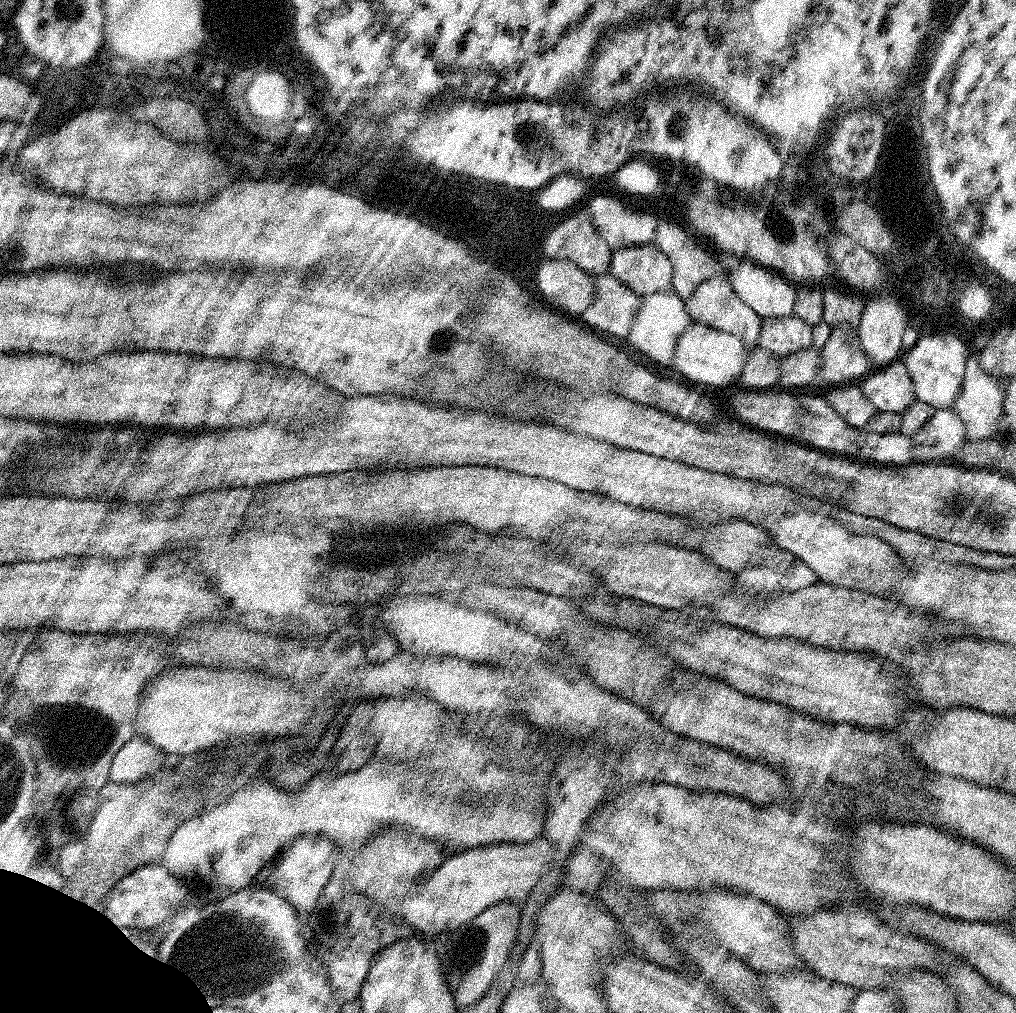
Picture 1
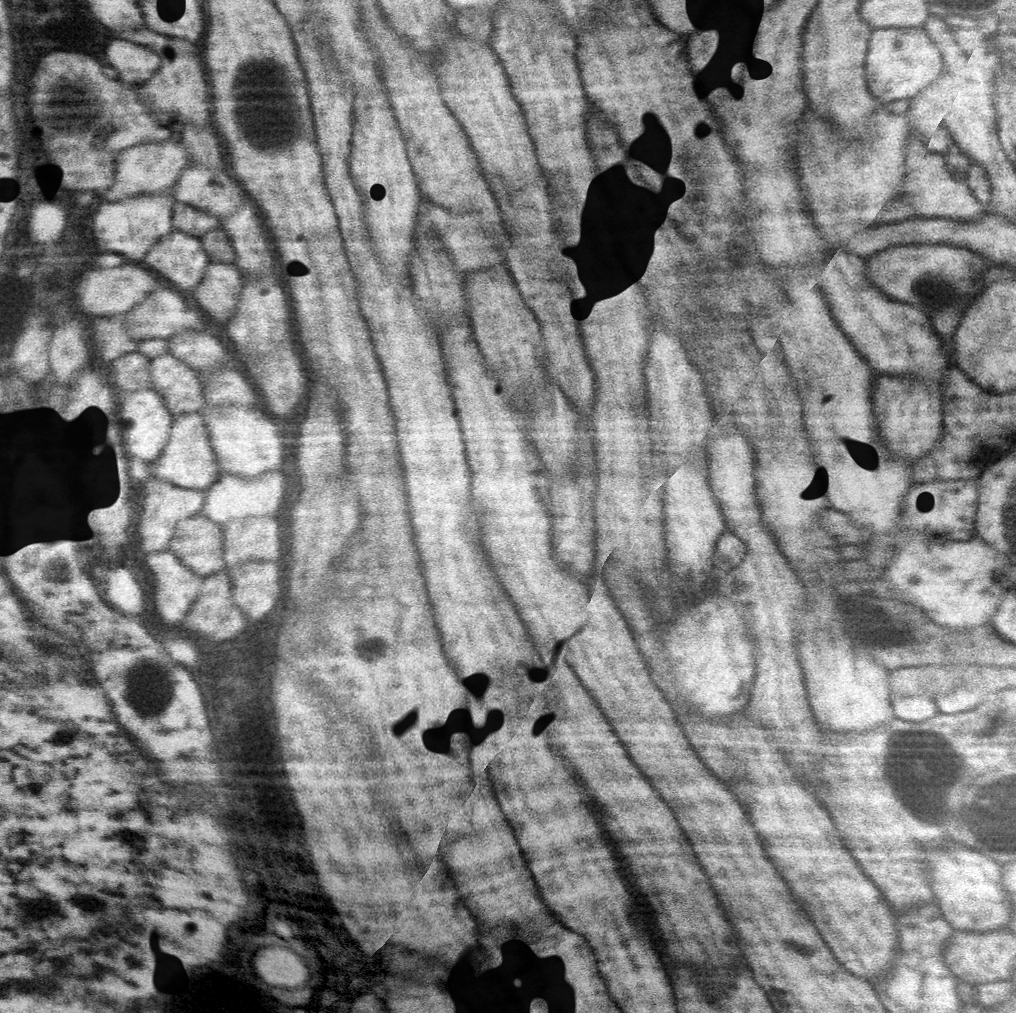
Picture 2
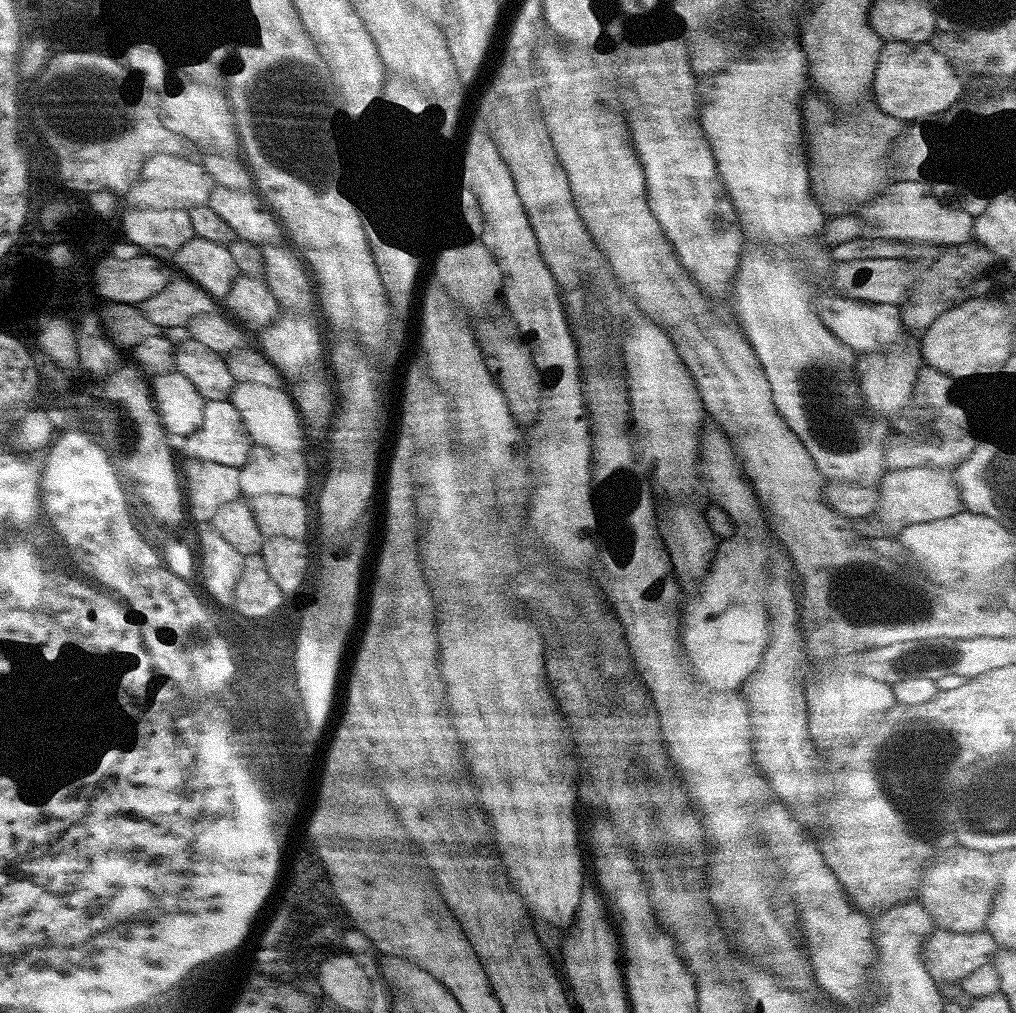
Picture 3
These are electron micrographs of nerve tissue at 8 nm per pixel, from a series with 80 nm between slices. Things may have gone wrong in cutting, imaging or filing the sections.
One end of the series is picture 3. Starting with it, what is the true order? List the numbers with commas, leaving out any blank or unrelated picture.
3, 2, 1

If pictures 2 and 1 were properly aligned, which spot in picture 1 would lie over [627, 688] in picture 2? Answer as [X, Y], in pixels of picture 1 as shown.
[281, 511]

